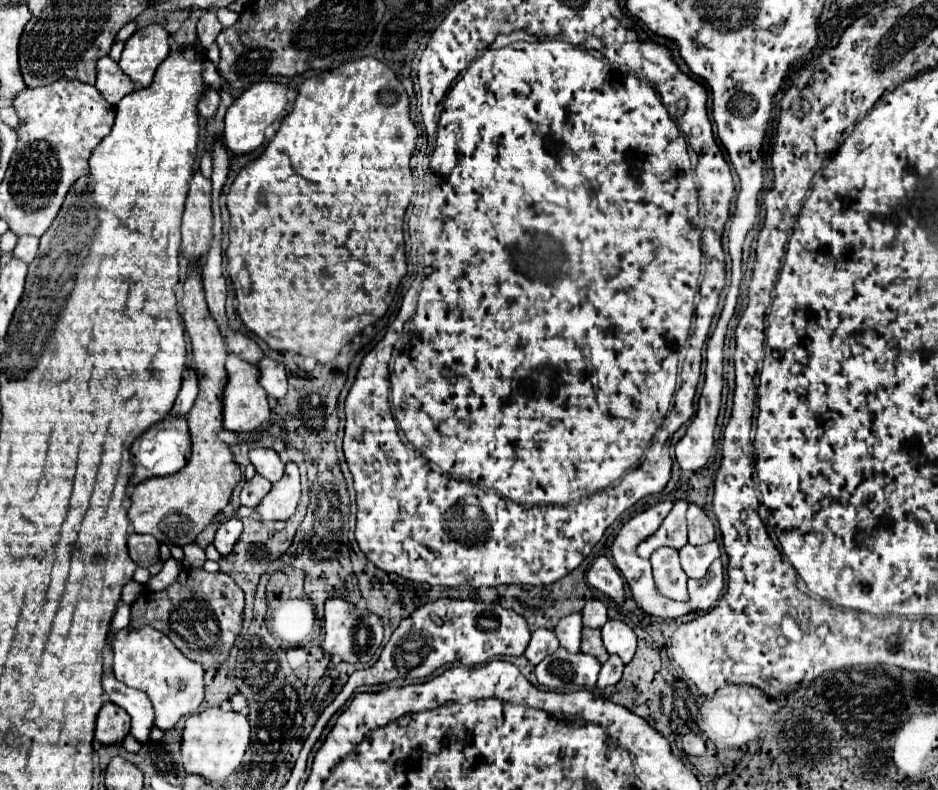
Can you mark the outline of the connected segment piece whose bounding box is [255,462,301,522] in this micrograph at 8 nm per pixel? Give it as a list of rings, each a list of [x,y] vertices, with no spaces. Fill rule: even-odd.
[[[287,462],[283,478],[273,484],[271,492],[265,496],[265,500],[261,500],[261,504],[255,510],[267,522],[289,520],[295,514],[299,496],[301,496],[301,484],[299,484],[297,464]]]

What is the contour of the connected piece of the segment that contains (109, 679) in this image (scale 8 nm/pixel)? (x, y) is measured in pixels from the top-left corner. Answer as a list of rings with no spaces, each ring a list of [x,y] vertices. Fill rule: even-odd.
[[[111,666],[103,668],[103,690],[109,696],[109,700],[117,706],[121,706],[129,716],[131,716],[131,736],[135,736],[141,744],[145,744],[149,740],[149,732],[153,726],[153,706],[147,700],[147,694],[137,690],[137,688],[129,688],[125,684],[121,684],[115,676]]]

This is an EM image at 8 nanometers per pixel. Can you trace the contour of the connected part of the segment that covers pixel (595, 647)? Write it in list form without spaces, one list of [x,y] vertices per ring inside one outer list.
[[[583,628],[583,640],[581,640],[581,652],[595,656],[601,664],[607,662],[609,654],[603,648],[601,642],[601,632],[599,630],[591,630],[591,628]]]

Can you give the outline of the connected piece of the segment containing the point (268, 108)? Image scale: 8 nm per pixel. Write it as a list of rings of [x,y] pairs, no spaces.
[[[257,82],[249,90],[245,90],[227,110],[225,114],[225,144],[235,156],[243,156],[255,152],[265,142],[265,128],[271,126],[277,118],[281,118],[287,110],[287,88],[277,82]]]

